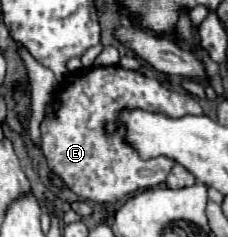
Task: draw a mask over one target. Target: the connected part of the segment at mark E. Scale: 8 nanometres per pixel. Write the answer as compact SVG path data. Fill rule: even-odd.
M121 66L93 68L89 72L71 74L65 80L61 92L55 92L55 96L61 100L57 116L45 116L45 120L41 122L43 154L49 168L63 178L69 190L73 190L81 200L97 204L115 204L137 190L147 190L163 184L175 164L173 160L163 156L141 160L137 152L123 142L123 128L113 136L105 134L105 122L115 120L121 108L163 112L173 118L203 114L199 102L191 94L179 94L165 88L155 78L147 78L141 72L125 70Z

